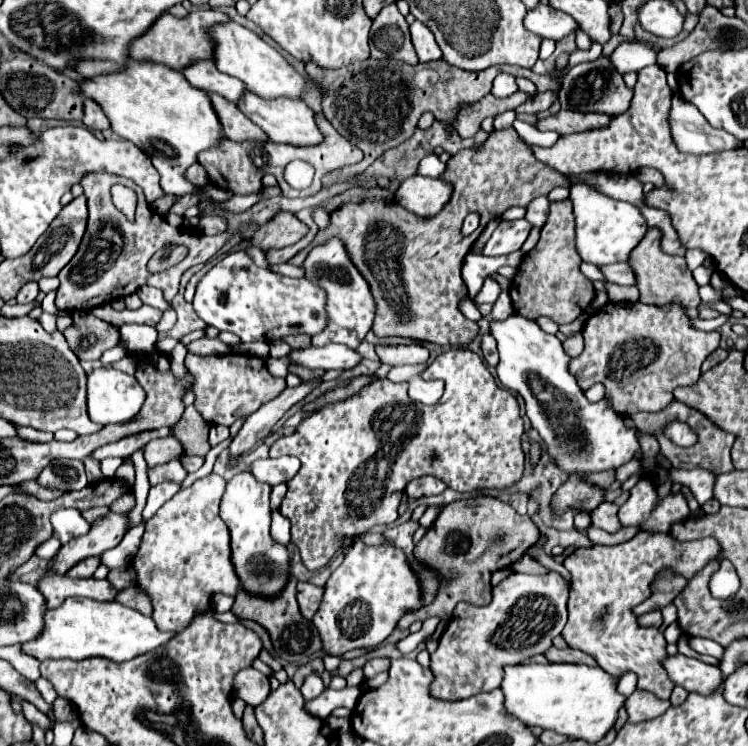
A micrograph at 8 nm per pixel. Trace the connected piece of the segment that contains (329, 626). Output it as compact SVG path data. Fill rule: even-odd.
M357 539L345 553L343 563L331 573L325 585L325 597L313 617L321 633L325 653L341 657L345 651L357 647L377 647L383 643L397 621L421 609L421 583L413 573L407 555L399 547L369 547ZM349 607L351 607L351 635L349 635Z

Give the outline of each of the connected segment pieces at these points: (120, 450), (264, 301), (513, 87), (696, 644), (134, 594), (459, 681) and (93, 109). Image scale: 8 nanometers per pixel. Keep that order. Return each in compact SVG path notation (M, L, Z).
M161 427L161 429L155 429L155 431L145 431L145 433L137 433L133 437L125 437L117 443L111 443L111 445L105 445L101 449L97 449L91 457L93 459L105 459L105 457L131 457L135 451L139 449L145 449L145 445L151 441L151 439L157 439L157 437L167 437L171 435L171 429L169 427Z
M233 251L211 267L197 283L195 313L219 331L235 333L243 343L283 339L287 335L321 333L327 325L325 293L307 279L291 279L261 269L245 251Z
M501 73L497 79L495 79L495 83L493 83L493 95L495 97L509 97L509 95L513 95L517 91L517 83L515 83L515 77L513 75L505 75L505 73Z
M689 637L687 643L689 643L689 647L691 647L693 651L705 653L705 655L713 655L713 657L717 657L717 659L721 659L721 655L723 655L723 651L725 651L719 643L711 641L711 639L703 639L703 637Z
M127 587L127 589L121 589L115 597L117 603L125 605L125 607L133 607L137 609L139 613L143 615L151 615L153 613L153 607L151 607L151 601L149 597L145 597L143 591L139 591L137 587Z
M551 571L549 575L513 573L503 583L499 583L499 587L493 589L493 599L489 605L457 605L453 611L453 619L449 621L445 633L439 639L439 649L431 655L431 671L435 673L435 679L429 689L429 695L443 701L459 701L499 687L505 665L523 663L525 659L541 655L551 647L553 637L563 631L567 621L567 597L569 587L555 571Z
M85 99L83 101L83 125L87 127L87 129L99 129L99 131L105 131L105 129L109 129L109 121L107 121L107 117L101 113L101 109L97 107L97 103L95 101L91 101L91 99Z

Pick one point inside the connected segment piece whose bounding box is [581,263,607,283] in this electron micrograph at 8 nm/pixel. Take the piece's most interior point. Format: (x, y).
(587, 269)

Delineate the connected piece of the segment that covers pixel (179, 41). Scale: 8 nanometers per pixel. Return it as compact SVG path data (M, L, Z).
M197 9L191 11L187 17L179 19L173 17L171 13L163 13L161 17L157 17L157 21L147 29L147 33L143 33L141 37L133 39L129 45L129 57L137 59L137 61L155 61L155 63L163 63L171 69L183 69L189 63L197 61L197 59L213 59L213 43L209 41L209 37L205 37L205 29L215 25L215 23L225 23L229 21L229 17L221 11L213 11L213 9Z

